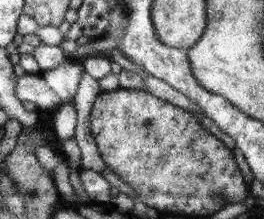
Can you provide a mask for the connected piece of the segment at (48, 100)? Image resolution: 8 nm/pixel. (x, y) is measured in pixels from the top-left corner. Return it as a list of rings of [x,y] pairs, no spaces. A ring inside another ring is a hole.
[[[24,74],[17,77],[16,98],[22,102],[32,102],[38,112],[56,111],[62,105],[61,100],[52,92],[52,88],[40,74]]]

